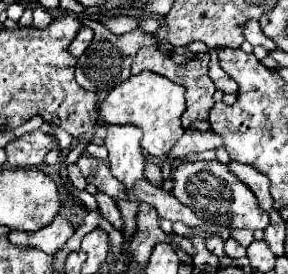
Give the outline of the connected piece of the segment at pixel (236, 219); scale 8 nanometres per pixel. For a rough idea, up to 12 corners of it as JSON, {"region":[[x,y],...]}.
{"region":[[216,160],[182,162],[172,194],[196,216],[264,230],[268,214]]}

